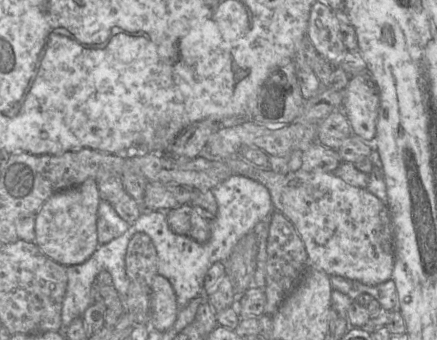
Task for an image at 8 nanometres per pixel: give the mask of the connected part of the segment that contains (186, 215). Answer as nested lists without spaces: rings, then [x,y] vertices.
[[[190,203],[168,210],[166,216],[168,225],[174,233],[187,236],[199,244],[204,244],[209,240],[212,221],[199,215]]]

